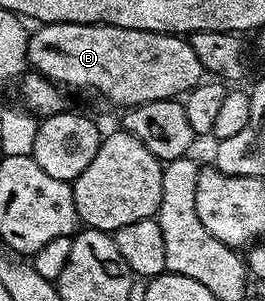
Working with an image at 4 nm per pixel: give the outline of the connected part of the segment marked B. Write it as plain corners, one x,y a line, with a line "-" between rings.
47,23
37,29
26,45
29,66
37,74
74,91
95,91
118,109
185,96
204,79
200,57
181,35
96,23

